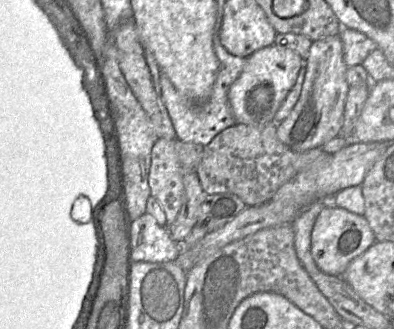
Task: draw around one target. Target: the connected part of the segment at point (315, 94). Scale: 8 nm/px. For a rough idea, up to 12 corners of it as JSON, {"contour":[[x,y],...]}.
{"contour":[[339,35],[313,41],[299,98],[276,124],[298,152],[340,134],[349,88]]}

